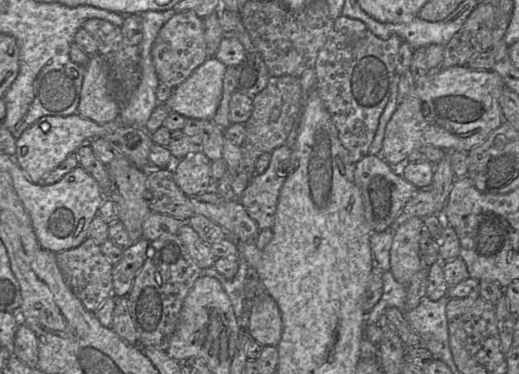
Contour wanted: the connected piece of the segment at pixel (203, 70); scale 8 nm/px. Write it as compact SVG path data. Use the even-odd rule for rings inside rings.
M209 57L179 86L164 103L187 119L213 120L220 105L227 66Z

